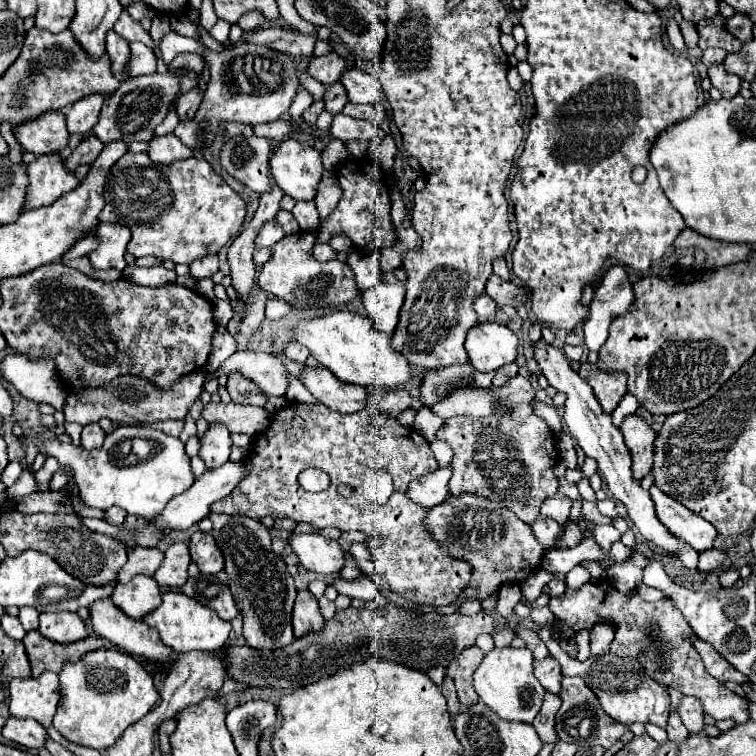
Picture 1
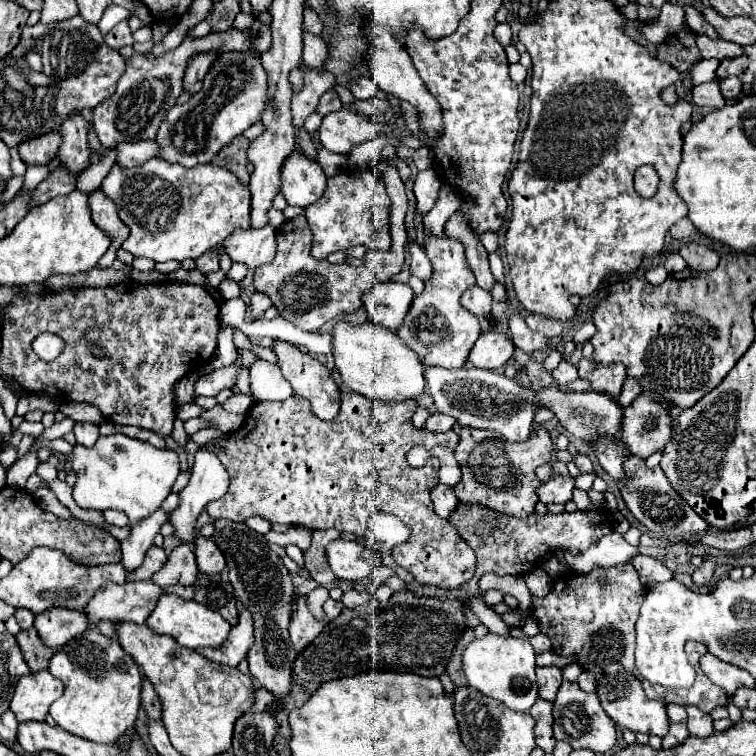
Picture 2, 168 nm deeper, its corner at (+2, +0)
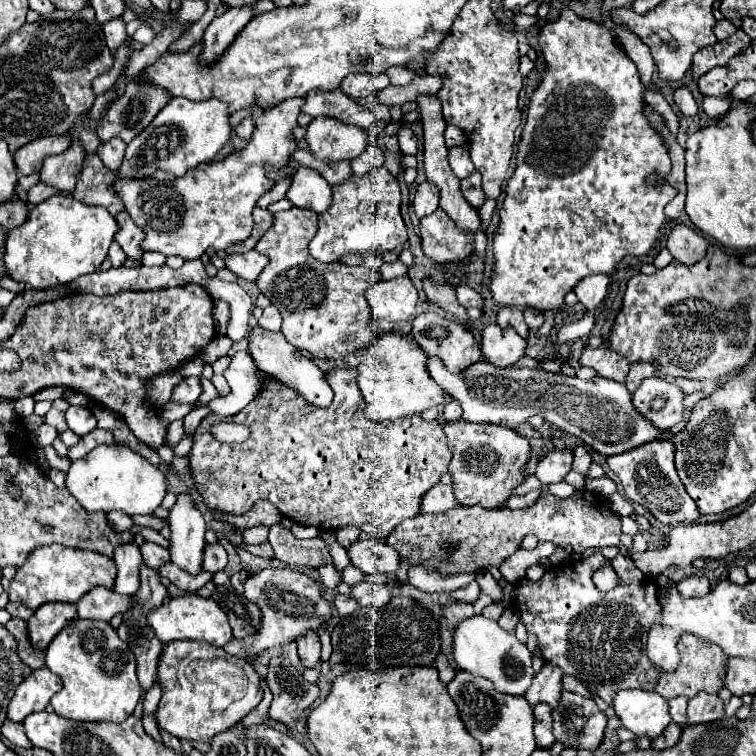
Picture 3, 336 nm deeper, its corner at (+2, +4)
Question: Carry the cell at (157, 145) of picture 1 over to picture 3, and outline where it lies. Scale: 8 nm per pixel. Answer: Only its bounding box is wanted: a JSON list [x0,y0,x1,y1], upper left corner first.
[97,138,125,170]

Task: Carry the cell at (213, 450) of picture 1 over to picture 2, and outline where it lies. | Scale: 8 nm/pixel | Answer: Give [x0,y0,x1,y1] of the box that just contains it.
[169,448,229,542]

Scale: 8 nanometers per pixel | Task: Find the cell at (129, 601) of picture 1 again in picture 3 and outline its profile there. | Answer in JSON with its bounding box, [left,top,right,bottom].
[75,586,133,620]

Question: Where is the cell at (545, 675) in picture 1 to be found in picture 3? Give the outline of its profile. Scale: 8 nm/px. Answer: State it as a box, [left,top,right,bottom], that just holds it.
[525,662,563,706]

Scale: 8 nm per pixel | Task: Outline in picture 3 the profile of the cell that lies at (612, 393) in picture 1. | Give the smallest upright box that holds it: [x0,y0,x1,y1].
[579,346,629,382]

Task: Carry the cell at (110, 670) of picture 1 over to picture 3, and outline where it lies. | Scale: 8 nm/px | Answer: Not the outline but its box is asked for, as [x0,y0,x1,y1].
[47,620,141,722]

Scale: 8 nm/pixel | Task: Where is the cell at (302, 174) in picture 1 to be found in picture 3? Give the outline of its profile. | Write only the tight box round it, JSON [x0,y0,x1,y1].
[287,166,331,214]

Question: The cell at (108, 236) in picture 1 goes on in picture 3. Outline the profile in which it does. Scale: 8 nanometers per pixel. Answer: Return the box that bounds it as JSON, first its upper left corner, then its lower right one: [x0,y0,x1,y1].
[71,154,123,214]

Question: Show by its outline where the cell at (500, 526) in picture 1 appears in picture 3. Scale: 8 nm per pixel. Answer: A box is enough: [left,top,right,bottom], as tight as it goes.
[389,490,621,574]

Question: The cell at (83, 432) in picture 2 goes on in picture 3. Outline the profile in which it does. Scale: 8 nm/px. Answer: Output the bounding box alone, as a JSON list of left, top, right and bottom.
[65,406,97,436]

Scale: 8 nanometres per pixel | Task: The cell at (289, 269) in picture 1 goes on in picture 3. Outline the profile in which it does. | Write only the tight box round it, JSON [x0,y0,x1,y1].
[255,208,381,360]

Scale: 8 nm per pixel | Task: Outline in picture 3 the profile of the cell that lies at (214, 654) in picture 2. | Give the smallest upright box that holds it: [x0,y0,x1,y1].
[225,568,331,658]

